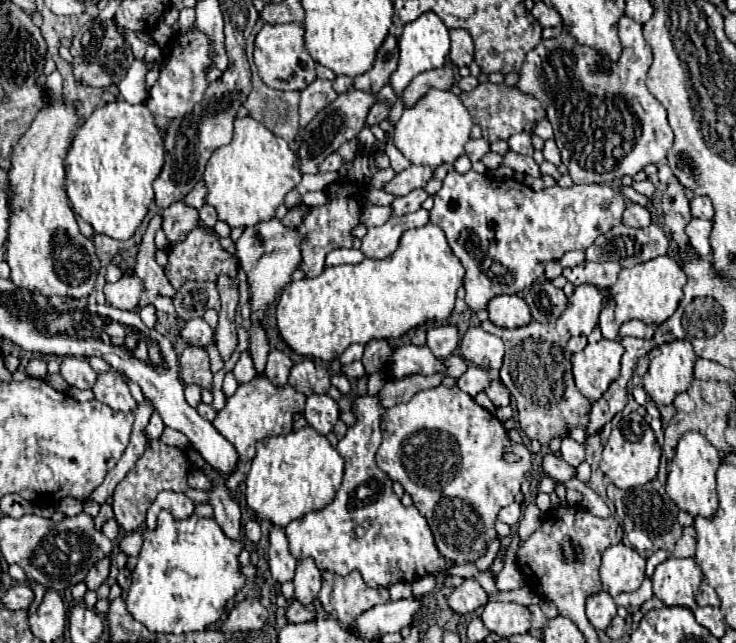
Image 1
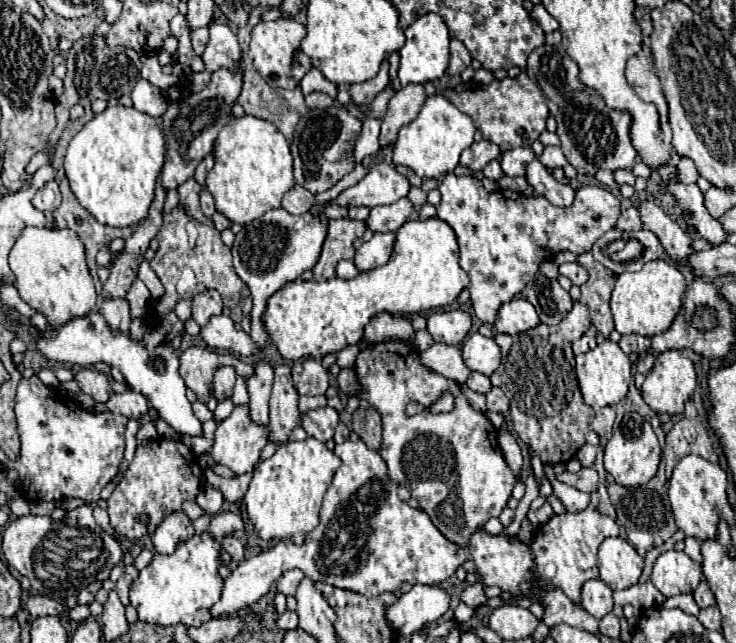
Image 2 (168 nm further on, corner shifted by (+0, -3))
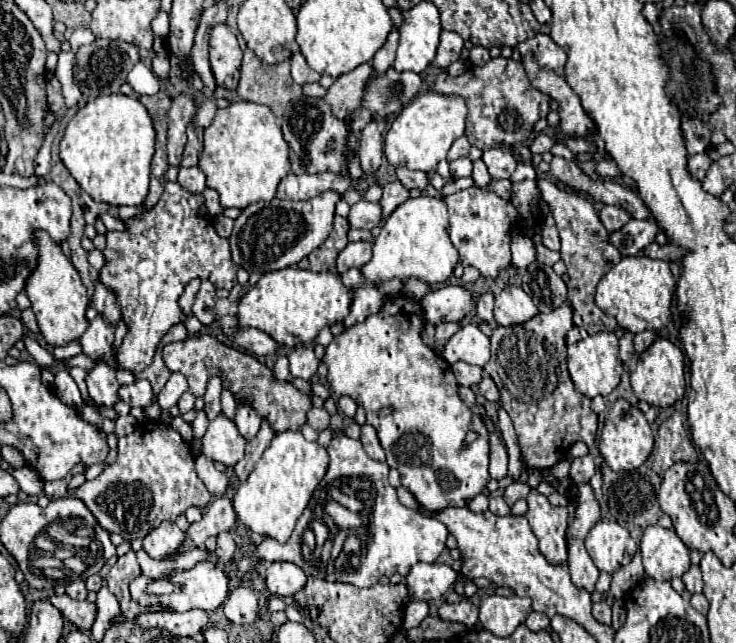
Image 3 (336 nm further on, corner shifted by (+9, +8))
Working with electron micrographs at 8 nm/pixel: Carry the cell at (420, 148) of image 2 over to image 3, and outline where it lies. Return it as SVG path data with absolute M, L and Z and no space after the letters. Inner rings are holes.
M421 92L417 94L401 112L399 116L393 118L391 128L385 134L385 156L389 160L389 164L397 166L405 166L409 170L435 170L439 160L447 158L447 152L453 144L453 140L457 140L463 132L465 132L465 116L467 116L467 108L465 108L465 100L461 96L443 96L437 92Z

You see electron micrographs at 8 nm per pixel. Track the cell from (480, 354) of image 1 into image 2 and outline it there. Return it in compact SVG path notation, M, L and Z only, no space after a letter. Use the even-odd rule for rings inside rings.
M474 333L462 343L462 359L470 371L492 375L500 363L500 347L494 339Z

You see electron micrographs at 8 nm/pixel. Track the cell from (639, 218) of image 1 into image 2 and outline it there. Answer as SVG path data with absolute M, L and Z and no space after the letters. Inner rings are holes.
M628 207L626 211L620 213L616 229L620 229L620 231L640 231L642 229L642 221L640 221L636 207Z

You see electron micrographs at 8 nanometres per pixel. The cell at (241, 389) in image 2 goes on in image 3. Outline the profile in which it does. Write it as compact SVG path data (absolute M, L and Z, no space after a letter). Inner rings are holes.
M223 388L221 392L221 406L223 406L223 414L233 418L235 416L235 408L237 408L237 402L235 402L235 396L229 388Z

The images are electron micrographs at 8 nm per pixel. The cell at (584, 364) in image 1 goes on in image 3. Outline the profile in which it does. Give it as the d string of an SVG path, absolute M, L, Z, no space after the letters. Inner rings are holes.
M597 332L593 336L587 336L585 340L569 346L567 364L569 364L569 374L571 374L571 380L573 380L577 392L581 392L587 398L611 394L619 386L619 380L623 374L617 336L613 332Z

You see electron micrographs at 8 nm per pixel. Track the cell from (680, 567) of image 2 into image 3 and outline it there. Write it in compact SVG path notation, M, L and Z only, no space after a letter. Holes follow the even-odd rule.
M647 526L639 544L645 574L653 580L681 578L691 562L689 548L681 542L675 530L665 530L661 526Z

